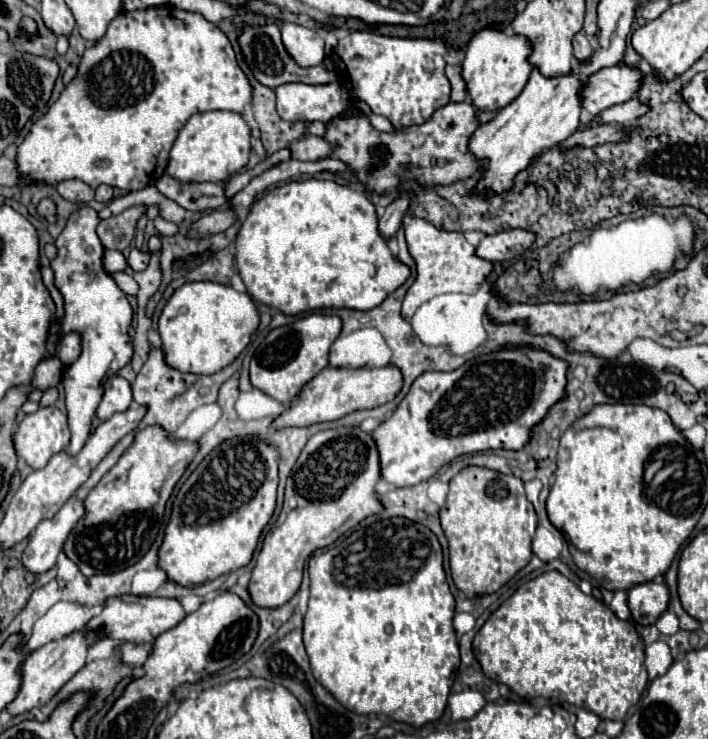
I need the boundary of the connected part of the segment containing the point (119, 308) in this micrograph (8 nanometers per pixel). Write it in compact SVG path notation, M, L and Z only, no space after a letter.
M91 207L77 209L63 233L57 237L55 245L59 249L57 257L51 261L55 271L55 287L61 291L65 299L65 321L61 325L63 333L79 331L83 335L83 353L81 357L65 367L63 371L63 387L65 387L65 403L67 403L67 423L71 431L71 445L67 453L77 455L89 439L91 419L103 395L103 381L111 377L121 367L125 367L133 357L133 345L129 339L129 325L133 317L133 309L125 297L125 293L117 287L111 275L103 269L103 245L95 233L99 223L97 213Z

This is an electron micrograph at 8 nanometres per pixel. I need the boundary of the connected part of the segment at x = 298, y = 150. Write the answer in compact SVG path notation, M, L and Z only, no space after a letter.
M303 135L301 139L293 141L289 145L293 159L301 159L301 161L319 161L325 159L331 151L331 143L327 143L321 137L313 137L313 135Z

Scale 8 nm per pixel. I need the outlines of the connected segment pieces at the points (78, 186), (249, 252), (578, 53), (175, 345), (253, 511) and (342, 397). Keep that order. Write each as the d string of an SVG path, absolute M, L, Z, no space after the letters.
M71 179L71 181L61 181L57 185L57 193L73 203L89 203L93 199L93 189L89 185L85 185L83 181Z
M307 179L291 181L267 191L253 203L247 219L241 223L235 241L237 271L247 293L285 315L299 315L315 309L359 309L369 311L381 305L409 277L409 267L399 263L377 231L377 215L373 203L357 191L333 181Z
M577 33L575 39L573 39L573 55L577 61L589 61L593 51L591 51L591 45L587 41L587 37L583 33Z
M213 281L185 283L167 301L159 315L157 331L163 343L165 363L181 373L213 375L231 365L249 345L259 325L259 313L247 293Z
M235 437L215 447L187 477L175 495L169 525L165 527L165 537L157 553L157 567L167 573L167 581L195 589L207 581L217 579L219 575L245 567L253 557L263 527L269 523L275 511L275 491L277 453L271 449L271 445L259 441L257 437Z
M393 365L379 367L379 369L333 369L327 367L317 373L309 383L303 385L299 395L291 401L291 405L273 419L275 429L283 427L309 427L323 421L337 421L347 413L359 409L373 409L387 401L391 401L399 393L401 373Z

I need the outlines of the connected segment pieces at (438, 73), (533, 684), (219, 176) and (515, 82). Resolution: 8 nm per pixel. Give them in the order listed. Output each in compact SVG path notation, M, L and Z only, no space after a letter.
M351 31L339 39L335 53L347 71L349 93L365 101L373 113L387 117L395 129L421 125L439 105L449 101L451 89L443 73L447 55L443 39L401 39Z
M547 571L521 585L501 607L491 613L473 639L473 651L483 673L505 683L521 697L559 697L571 705L583 707L601 719L625 719L643 689L647 687L647 669L643 665L643 641L629 621L621 621L605 603L585 595L573 581L559 571Z
M207 111L193 115L179 131L167 163L167 173L179 183L225 183L249 161L249 127L239 113Z
M483 29L479 31L467 49L461 77L465 81L467 95L479 111L497 111L509 105L523 91L527 77L531 73L531 65L527 61L531 53L531 43L525 37L511 35L507 37L503 31Z

